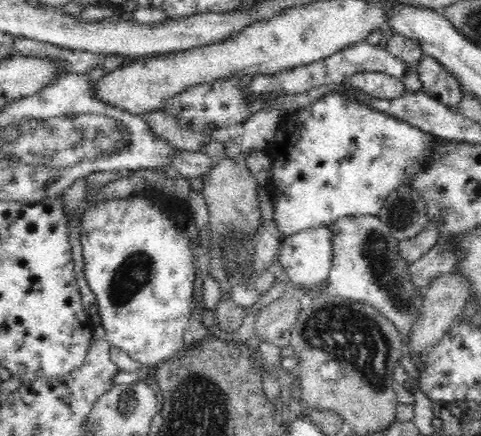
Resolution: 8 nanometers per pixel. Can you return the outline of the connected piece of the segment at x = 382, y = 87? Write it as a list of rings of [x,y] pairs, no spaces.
[[[358,71],[346,82],[358,87],[364,94],[381,99],[400,98],[406,92],[405,86],[397,78],[381,72]]]

